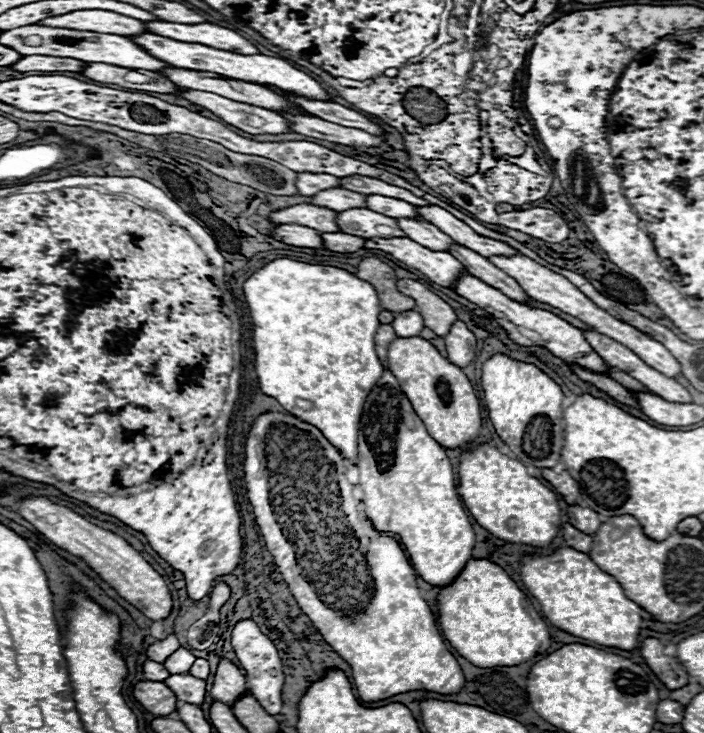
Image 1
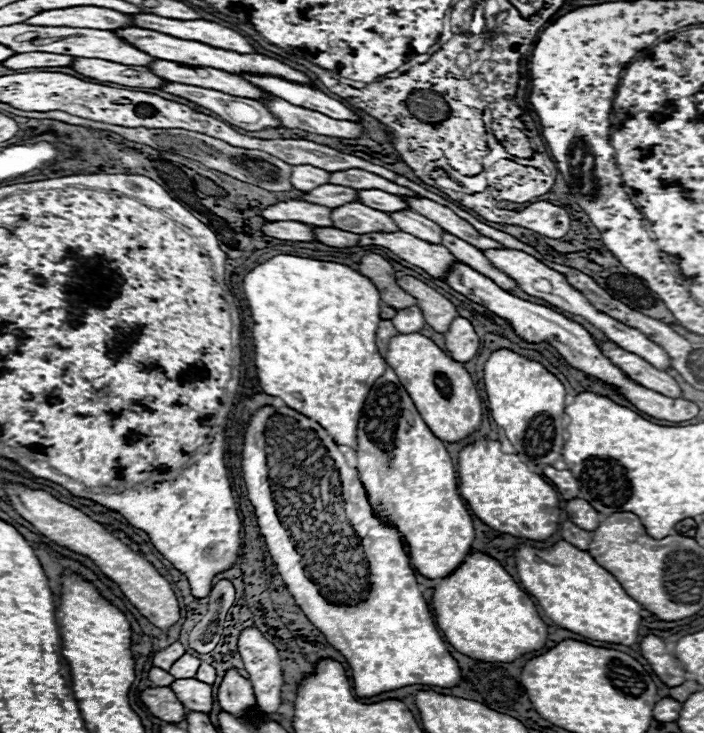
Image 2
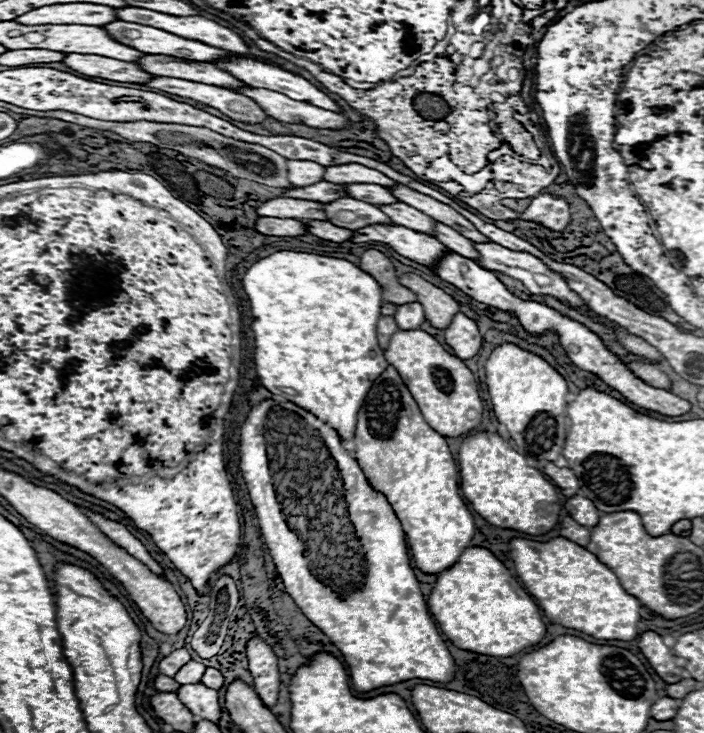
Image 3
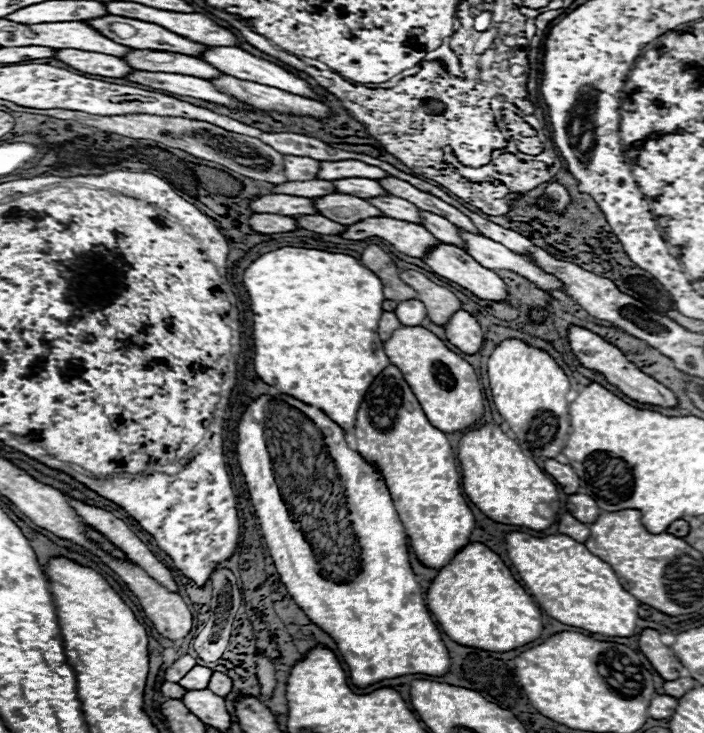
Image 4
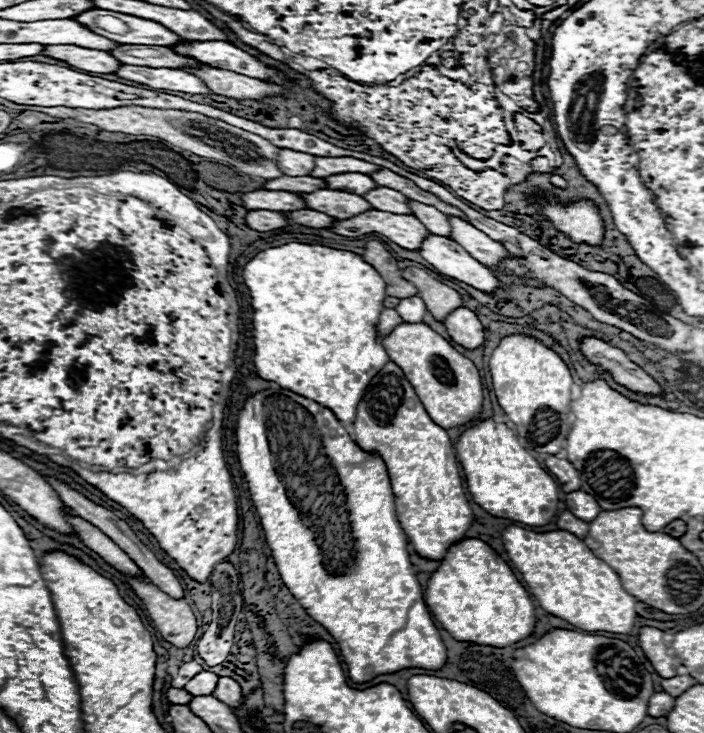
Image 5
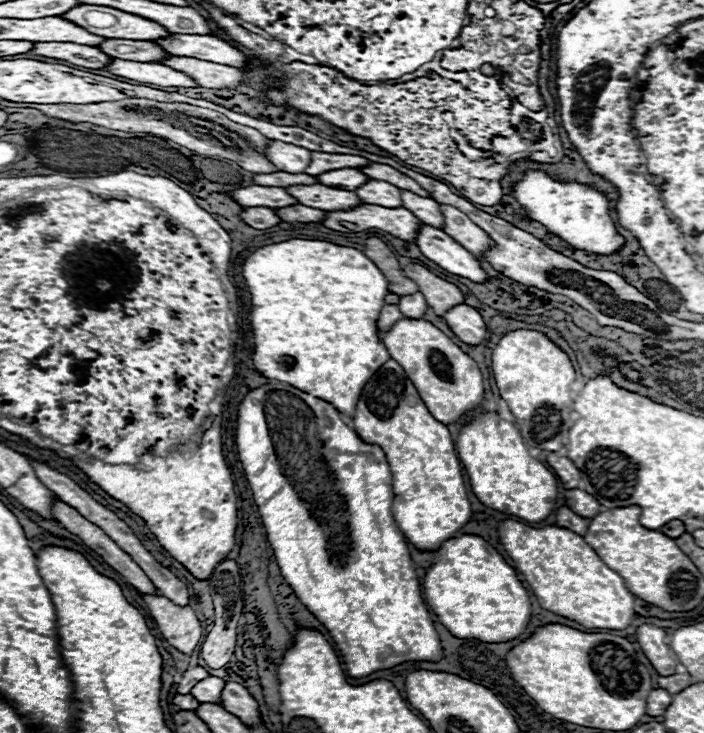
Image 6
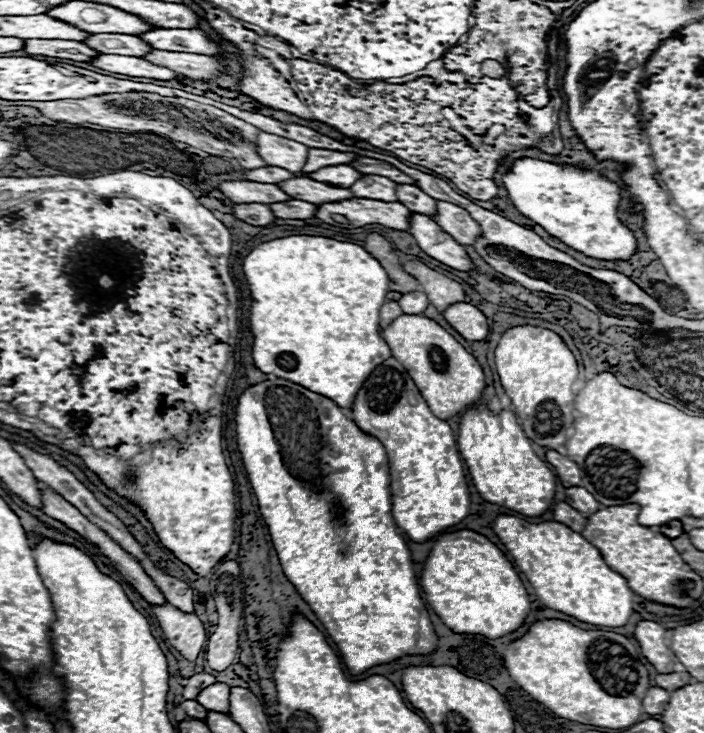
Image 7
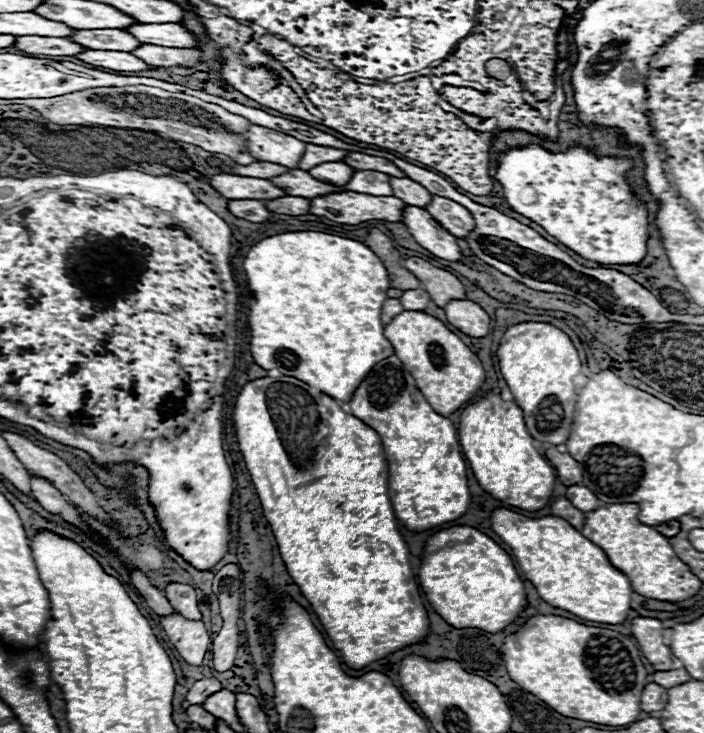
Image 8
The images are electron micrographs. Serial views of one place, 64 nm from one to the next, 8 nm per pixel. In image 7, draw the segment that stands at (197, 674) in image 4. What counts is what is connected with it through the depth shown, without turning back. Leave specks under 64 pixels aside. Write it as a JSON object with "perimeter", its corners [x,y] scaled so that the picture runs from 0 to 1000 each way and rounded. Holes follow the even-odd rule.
{"perimeter":[[[307,930],[298,939],[290,939],[281,950],[281,958],[293,969],[307,969],[307,971],[327,977],[327,939],[315,930]]]}

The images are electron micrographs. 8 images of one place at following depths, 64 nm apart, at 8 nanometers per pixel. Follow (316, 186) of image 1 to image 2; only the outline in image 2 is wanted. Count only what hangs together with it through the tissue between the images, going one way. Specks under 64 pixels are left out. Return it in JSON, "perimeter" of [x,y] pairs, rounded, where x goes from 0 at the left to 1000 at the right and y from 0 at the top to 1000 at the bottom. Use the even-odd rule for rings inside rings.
{"perimeter":[[[426,224],[426,226],[415,226],[415,237],[412,237],[412,246],[415,246],[415,254],[426,262],[438,262],[449,254],[457,254],[457,251],[466,251],[466,243],[469,237],[457,229],[446,229],[440,224]]]}

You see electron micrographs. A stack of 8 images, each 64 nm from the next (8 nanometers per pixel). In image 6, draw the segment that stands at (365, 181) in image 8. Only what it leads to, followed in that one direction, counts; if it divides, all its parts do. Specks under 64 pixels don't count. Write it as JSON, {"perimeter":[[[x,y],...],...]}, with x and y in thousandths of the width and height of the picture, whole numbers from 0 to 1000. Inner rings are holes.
{"perimeter":[[[523,246],[511,256],[506,256],[509,267],[514,267],[514,276],[523,278],[540,278],[548,284],[571,281],[568,273],[568,256],[560,256],[557,251],[548,251],[543,246]]]}

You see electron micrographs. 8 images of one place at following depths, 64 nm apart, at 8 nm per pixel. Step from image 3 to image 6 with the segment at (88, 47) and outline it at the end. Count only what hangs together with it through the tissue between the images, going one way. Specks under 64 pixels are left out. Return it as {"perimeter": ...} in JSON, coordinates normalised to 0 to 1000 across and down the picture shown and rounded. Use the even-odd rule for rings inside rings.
{"perimeter":[[[85,22],[48,27],[43,44],[48,44],[48,57],[108,57],[122,63],[139,63],[145,57],[145,49],[134,49]]]}

